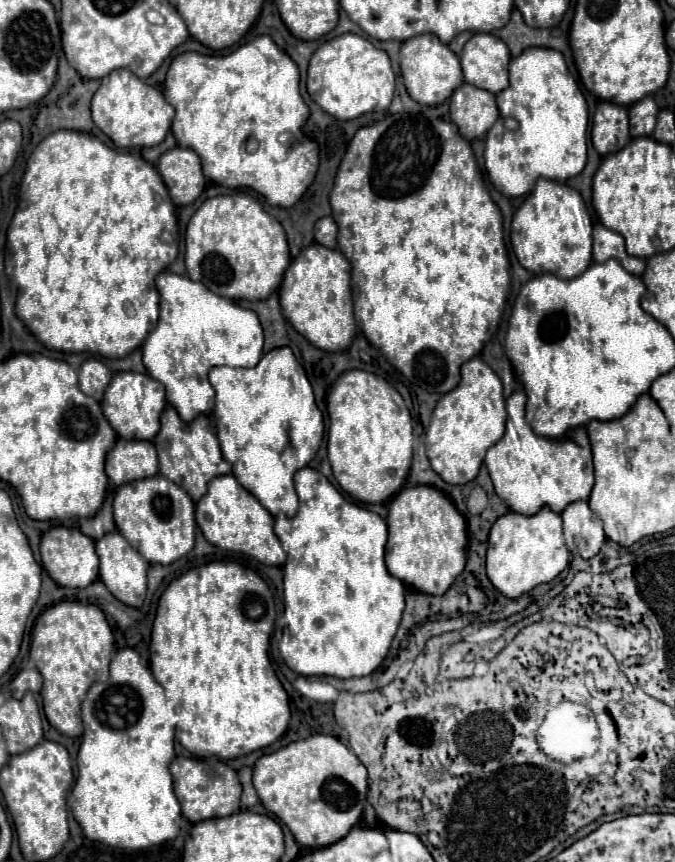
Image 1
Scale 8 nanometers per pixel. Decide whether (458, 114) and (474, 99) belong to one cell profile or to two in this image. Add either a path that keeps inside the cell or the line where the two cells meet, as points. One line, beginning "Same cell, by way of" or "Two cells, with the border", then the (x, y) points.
Same cell, by way of (464, 120)

